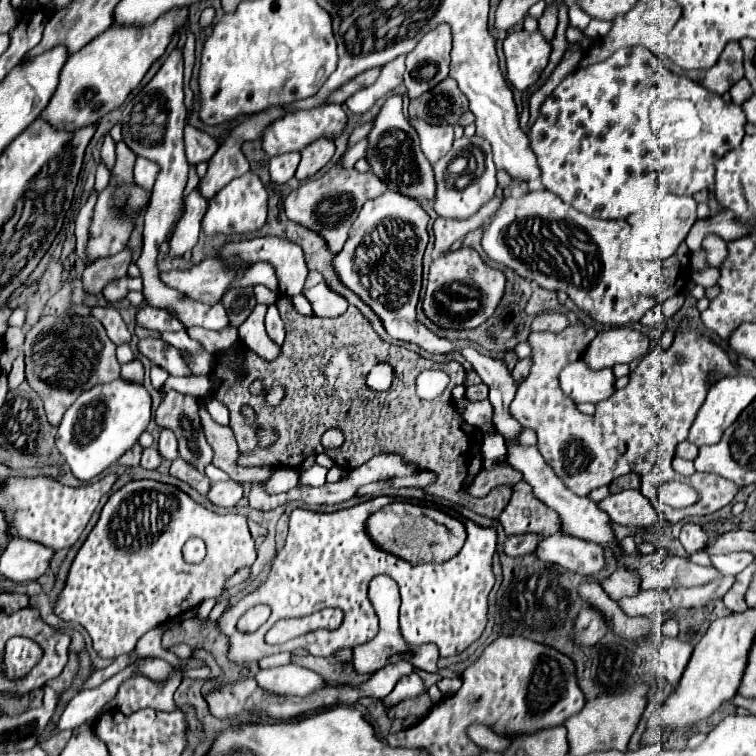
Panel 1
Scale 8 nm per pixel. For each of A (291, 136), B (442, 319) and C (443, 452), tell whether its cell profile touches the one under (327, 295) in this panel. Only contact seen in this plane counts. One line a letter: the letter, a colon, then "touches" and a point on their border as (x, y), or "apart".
A: apart
B: apart
C: touches (332, 316)

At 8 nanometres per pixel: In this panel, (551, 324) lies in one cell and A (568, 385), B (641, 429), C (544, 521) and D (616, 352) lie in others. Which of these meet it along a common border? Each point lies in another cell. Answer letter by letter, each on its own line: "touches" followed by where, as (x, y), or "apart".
A: apart
B: touches (550, 331)
C: apart
D: apart

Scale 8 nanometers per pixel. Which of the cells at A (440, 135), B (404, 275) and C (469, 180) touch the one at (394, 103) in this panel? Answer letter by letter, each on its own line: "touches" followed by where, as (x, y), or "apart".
A: touches (420, 143)
B: touches (404, 194)
C: touches (434, 183)

